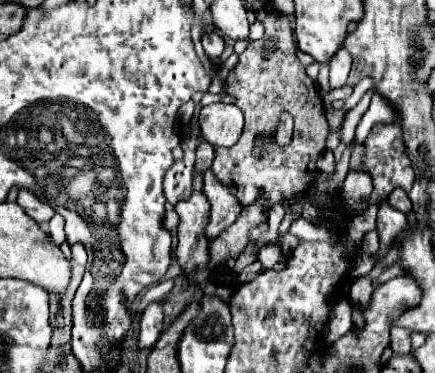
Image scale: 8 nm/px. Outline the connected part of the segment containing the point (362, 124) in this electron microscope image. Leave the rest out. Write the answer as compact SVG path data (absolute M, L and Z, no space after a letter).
M374 94L370 108L364 112L364 116L360 118L360 122L358 122L358 126L356 126L354 140L352 140L350 148L352 148L354 144L362 144L374 124L380 124L380 122L394 122L394 120L396 120L394 108L392 108L380 94Z

